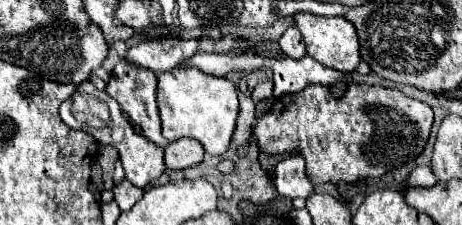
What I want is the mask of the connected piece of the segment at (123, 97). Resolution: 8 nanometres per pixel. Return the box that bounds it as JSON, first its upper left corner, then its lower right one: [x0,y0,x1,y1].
[107,58,169,148]

